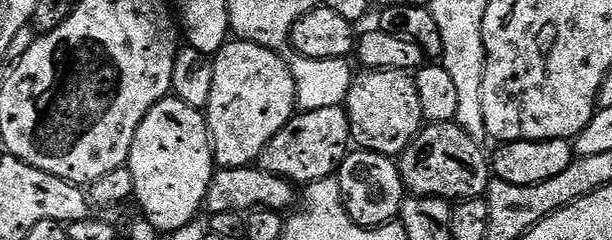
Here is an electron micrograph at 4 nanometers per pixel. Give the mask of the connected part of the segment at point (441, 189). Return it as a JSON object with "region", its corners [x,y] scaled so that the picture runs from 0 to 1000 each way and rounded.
{"region":[[[742,504],[698,517],[662,621],[650,692],[662,792],[678,825],[734,838],[786,825],[796,800],[804,738],[794,646]]]}

